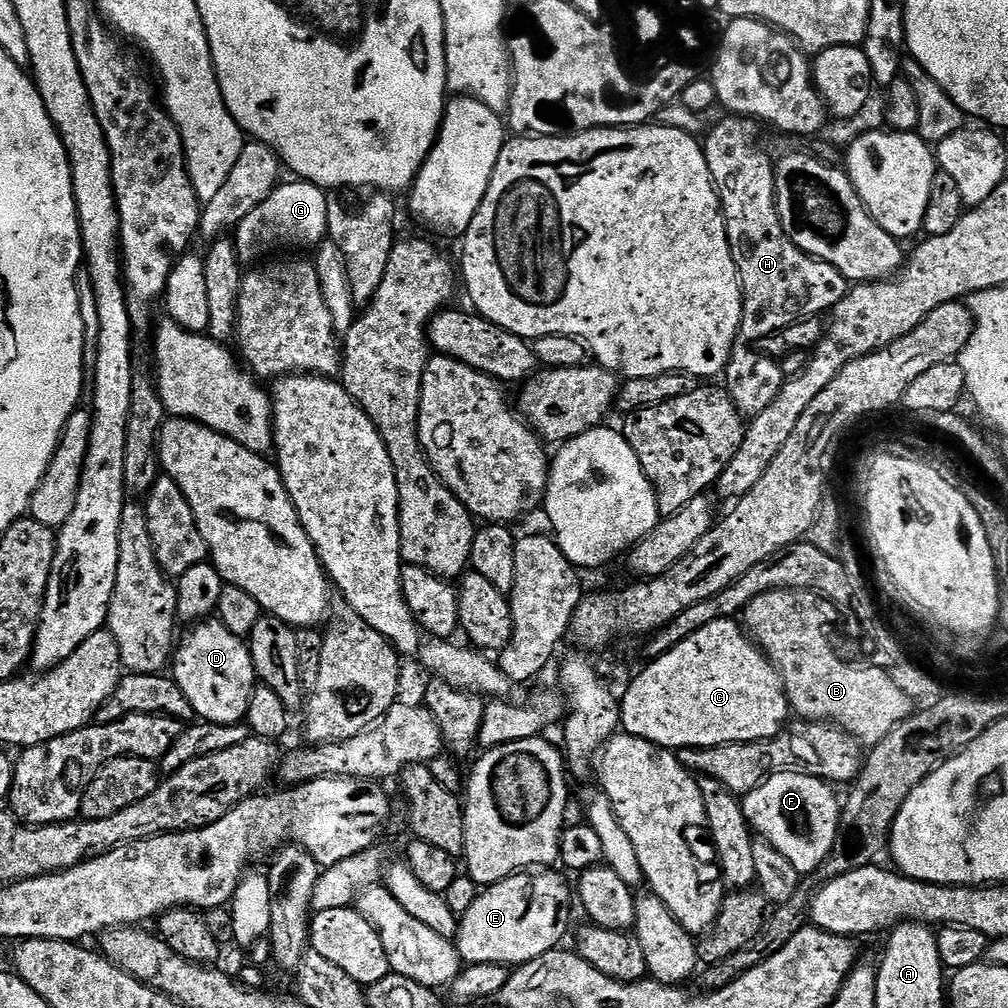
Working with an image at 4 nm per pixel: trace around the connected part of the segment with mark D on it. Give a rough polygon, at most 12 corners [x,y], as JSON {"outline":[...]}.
{"outline":[[219,618],[174,652],[201,721],[239,724],[258,681],[247,643]]}

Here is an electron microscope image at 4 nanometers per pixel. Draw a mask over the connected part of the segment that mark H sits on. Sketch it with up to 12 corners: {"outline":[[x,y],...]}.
{"outline":[[735,114],[702,147],[751,342],[850,284],[786,235],[774,164]]}

